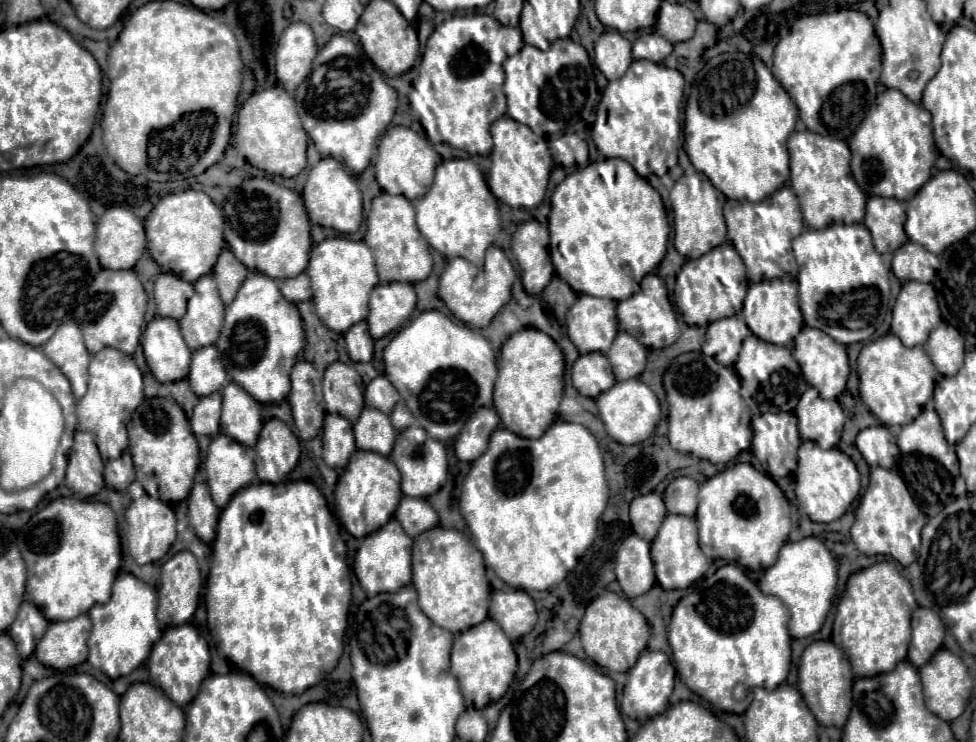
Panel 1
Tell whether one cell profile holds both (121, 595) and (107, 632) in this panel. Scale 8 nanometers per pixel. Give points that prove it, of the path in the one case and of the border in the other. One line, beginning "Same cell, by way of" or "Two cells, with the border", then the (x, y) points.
Same cell, by way of (131, 602)

